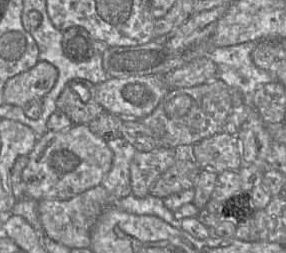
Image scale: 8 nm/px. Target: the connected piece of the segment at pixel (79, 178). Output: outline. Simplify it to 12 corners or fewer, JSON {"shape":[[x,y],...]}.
{"shape":[[86,124],[48,131],[22,172],[27,198],[67,200],[113,163]]}

